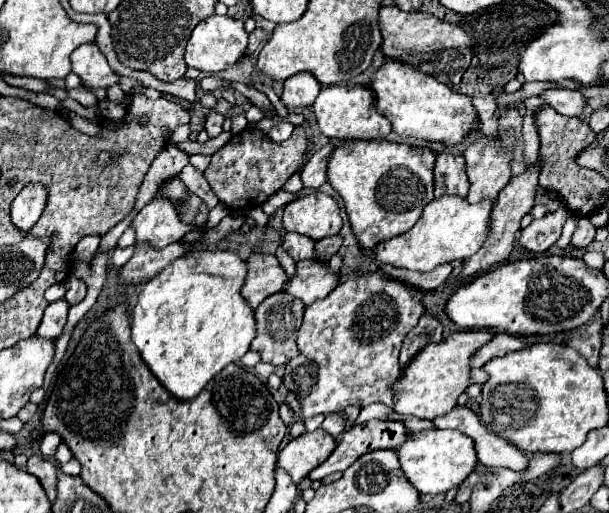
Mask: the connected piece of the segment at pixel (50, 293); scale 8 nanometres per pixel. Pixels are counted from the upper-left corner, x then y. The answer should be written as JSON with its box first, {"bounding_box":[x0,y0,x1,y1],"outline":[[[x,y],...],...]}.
{"bounding_box":[44,283,66,303],"outline":[[[55,283],[50,286],[44,294],[45,299],[48,303],[52,303],[58,299],[64,298],[66,293],[66,288],[63,283]]]}

